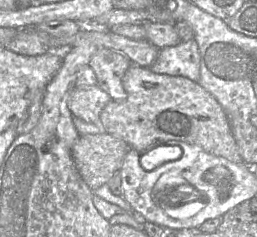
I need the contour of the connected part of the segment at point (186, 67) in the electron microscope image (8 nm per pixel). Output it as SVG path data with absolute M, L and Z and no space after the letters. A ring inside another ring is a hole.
M194 38L175 46L159 49L156 60L148 67L158 74L184 76L198 82L200 78L200 52Z

